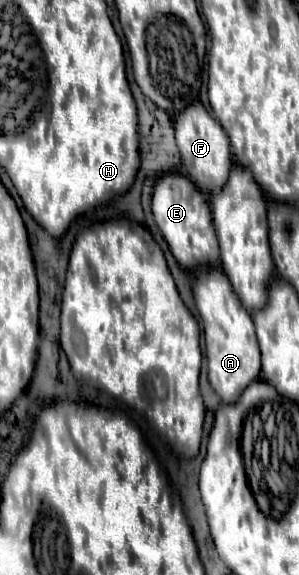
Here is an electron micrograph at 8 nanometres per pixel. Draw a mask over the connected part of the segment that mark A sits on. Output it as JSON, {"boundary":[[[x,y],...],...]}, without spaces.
{"boundary":[[[222,270],[198,272],[194,284],[194,300],[204,326],[210,386],[222,398],[222,402],[234,404],[244,388],[260,378],[260,356],[254,322],[250,312],[238,302]]]}

